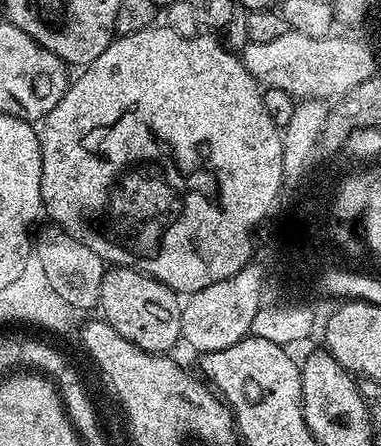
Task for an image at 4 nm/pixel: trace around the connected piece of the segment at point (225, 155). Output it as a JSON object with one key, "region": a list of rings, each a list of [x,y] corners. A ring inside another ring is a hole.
{"region":[[[153,24],[143,28],[143,30],[115,37],[114,41],[110,43],[110,46],[104,48],[104,52],[100,52],[100,56],[96,56],[96,60],[92,60],[92,64],[85,67],[85,69],[79,73],[82,75],[80,75],[75,82],[73,79],[73,81],[67,85],[64,96],[60,100],[60,104],[56,104],[56,108],[52,108],[52,112],[48,112],[45,118],[41,119],[40,122],[40,137],[42,140],[40,192],[42,193],[42,207],[45,210],[45,217],[49,219],[53,225],[60,227],[64,232],[79,237],[81,243],[88,244],[89,247],[92,248],[92,252],[96,252],[96,256],[102,258],[103,263],[113,264],[114,266],[130,266],[133,270],[144,272],[156,280],[160,280],[168,288],[175,290],[179,296],[189,296],[200,292],[202,288],[216,284],[218,281],[227,281],[230,277],[236,276],[245,265],[248,265],[255,249],[255,227],[261,223],[263,218],[271,213],[269,210],[279,201],[277,196],[277,188],[279,187],[279,145],[278,138],[275,137],[273,127],[271,126],[272,119],[268,117],[268,112],[264,109],[264,100],[262,99],[263,87],[248,72],[248,68],[243,64],[241,57],[239,57],[233,49],[227,48],[221,41],[219,42],[220,43],[214,38],[204,38],[204,36],[185,38],[182,35],[178,35],[166,24]]]}

